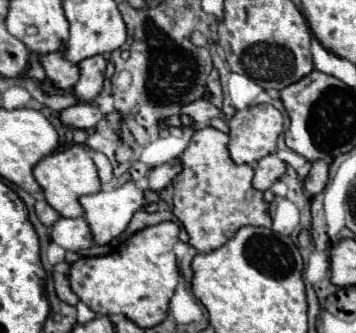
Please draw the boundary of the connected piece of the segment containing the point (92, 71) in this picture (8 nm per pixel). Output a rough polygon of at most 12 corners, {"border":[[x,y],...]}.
{"border":[[101,55],[81,61],[73,93],[95,101],[103,89],[107,61]]}

